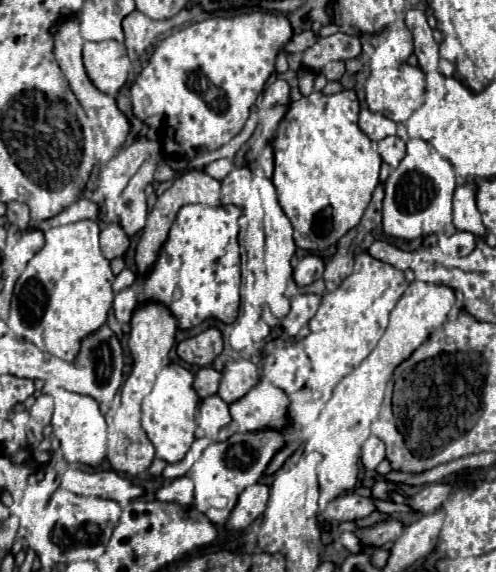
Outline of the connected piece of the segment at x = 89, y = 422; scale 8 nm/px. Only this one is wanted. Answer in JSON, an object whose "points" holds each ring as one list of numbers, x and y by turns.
{"points":[[62,391,54,395,54,415,52,415,54,435,58,435,60,449,66,461,100,465,106,457,106,421,98,409,98,403,92,397]]}

